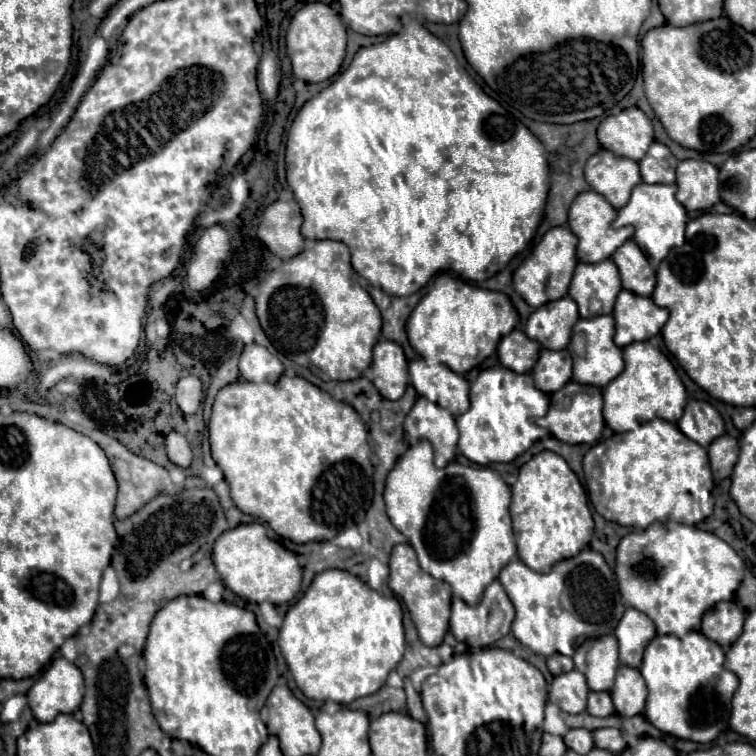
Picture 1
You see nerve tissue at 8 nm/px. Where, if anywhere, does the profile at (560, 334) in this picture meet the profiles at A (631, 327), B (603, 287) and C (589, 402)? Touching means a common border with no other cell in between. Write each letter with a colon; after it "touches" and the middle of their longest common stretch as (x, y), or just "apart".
A: apart
B: touches (576, 304)
C: apart

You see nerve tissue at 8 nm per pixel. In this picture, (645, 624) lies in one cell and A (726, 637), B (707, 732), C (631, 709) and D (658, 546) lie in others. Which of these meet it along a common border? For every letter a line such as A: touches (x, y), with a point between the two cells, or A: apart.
A: apart
B: touches (644, 650)
C: touches (629, 665)
D: touches (646, 615)

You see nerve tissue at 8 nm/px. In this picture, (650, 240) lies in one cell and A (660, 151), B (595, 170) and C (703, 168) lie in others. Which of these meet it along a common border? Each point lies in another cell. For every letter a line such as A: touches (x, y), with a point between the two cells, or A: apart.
A: touches (657, 183)
B: touches (629, 195)
C: touches (678, 200)

